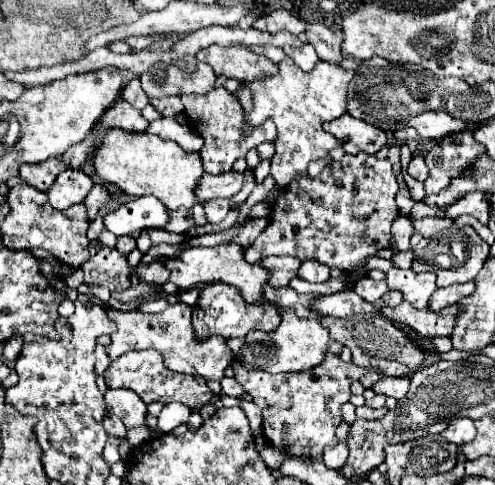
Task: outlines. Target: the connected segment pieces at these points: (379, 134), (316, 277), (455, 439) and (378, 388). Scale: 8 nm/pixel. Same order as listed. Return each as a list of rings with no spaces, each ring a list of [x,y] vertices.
[[[349,114],[325,122],[323,128],[343,142],[343,150],[347,154],[359,154],[359,152],[375,154],[387,144],[387,136],[381,128],[365,124],[365,120],[357,120]]]
[[[303,260],[299,276],[307,282],[325,282],[329,280],[329,268],[325,268],[325,264],[317,264],[317,260]]]
[[[453,420],[453,424],[449,428],[445,428],[445,432],[441,434],[447,442],[453,442],[455,446],[461,446],[465,442],[471,442],[475,438],[475,426],[473,420]]]
[[[381,378],[373,390],[377,394],[385,394],[385,396],[393,396],[397,400],[401,400],[403,396],[407,396],[409,392],[409,378]]]

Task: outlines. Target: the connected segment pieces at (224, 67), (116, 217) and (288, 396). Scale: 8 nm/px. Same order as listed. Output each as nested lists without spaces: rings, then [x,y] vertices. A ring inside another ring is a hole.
[[[209,46],[201,50],[197,58],[201,62],[207,62],[217,76],[225,74],[227,78],[235,80],[249,82],[277,74],[277,64],[243,46],[231,46],[231,48]]]
[[[141,196],[107,214],[103,222],[115,236],[125,236],[137,228],[163,228],[169,222],[169,208],[153,196]]]
[[[325,356],[325,360],[305,372],[269,374],[263,370],[245,370],[237,360],[231,362],[235,378],[253,402],[263,412],[263,434],[267,442],[291,456],[311,456],[323,454],[325,446],[335,446],[335,428],[339,426],[341,406],[349,402],[349,386],[365,372],[377,372],[375,368],[359,368],[353,362],[343,362],[339,356]]]

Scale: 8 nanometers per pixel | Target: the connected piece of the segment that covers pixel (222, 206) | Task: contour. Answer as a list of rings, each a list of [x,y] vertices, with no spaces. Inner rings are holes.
[[[213,198],[213,200],[205,202],[203,208],[205,208],[205,214],[207,214],[207,222],[209,224],[219,224],[227,216],[227,212],[231,210],[227,198]]]

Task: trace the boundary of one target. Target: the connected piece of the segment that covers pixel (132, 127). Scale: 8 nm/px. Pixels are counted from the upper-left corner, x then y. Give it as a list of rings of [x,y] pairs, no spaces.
[[[123,100],[115,102],[101,116],[101,124],[103,124],[103,128],[121,128],[127,132],[145,132],[149,126],[149,122],[141,116],[141,112]]]

